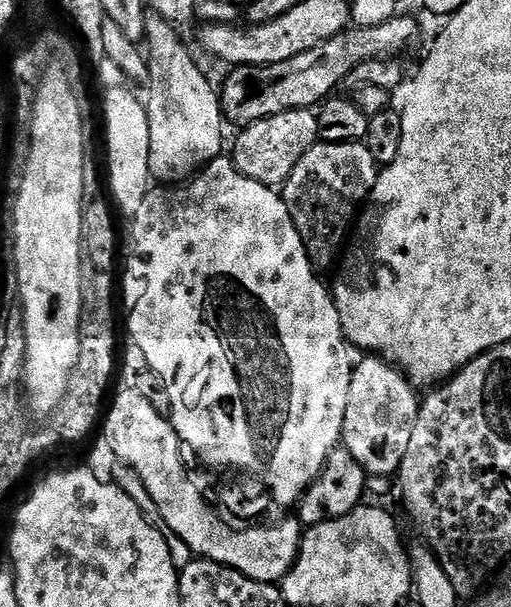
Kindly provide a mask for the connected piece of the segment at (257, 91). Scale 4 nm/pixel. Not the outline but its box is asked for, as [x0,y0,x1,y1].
[219,16,416,128]

